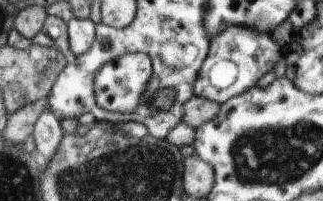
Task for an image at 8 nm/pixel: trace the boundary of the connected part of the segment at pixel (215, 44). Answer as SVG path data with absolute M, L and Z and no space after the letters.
M229 26L216 33L208 44L208 53L197 72L192 85L192 95L199 96L219 105L235 96L247 92L257 83L261 75L273 69L279 61L279 45L265 32L249 26Z

